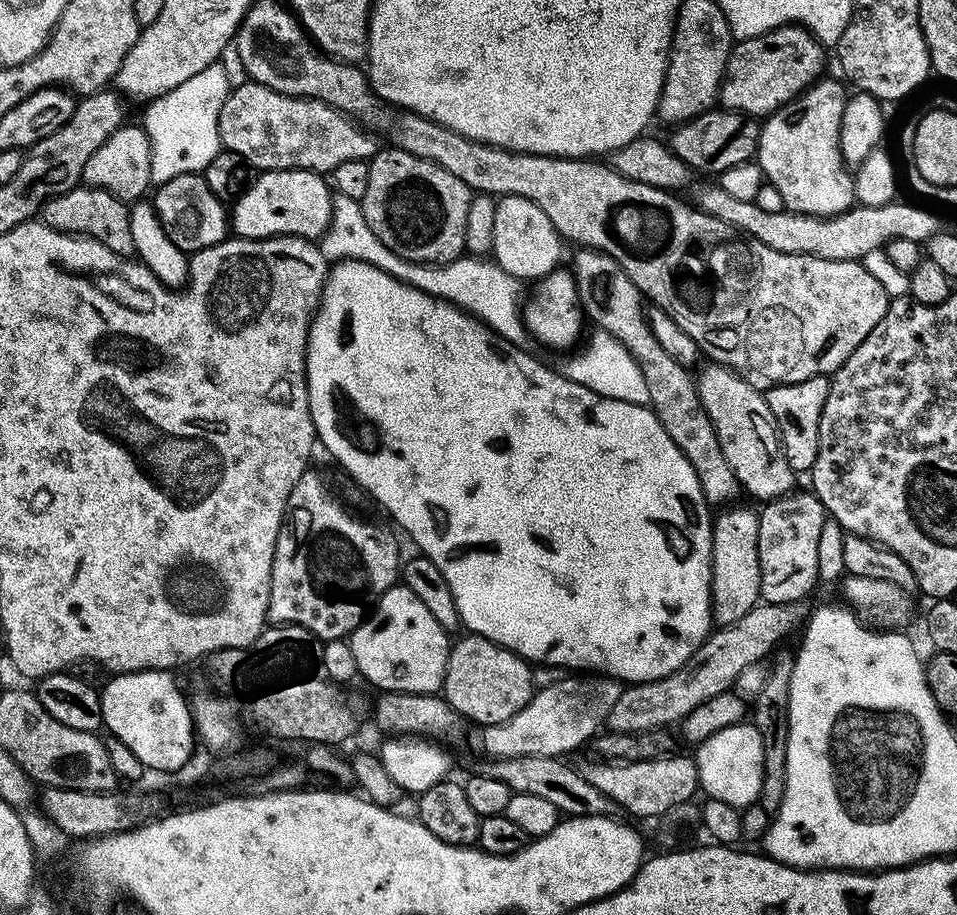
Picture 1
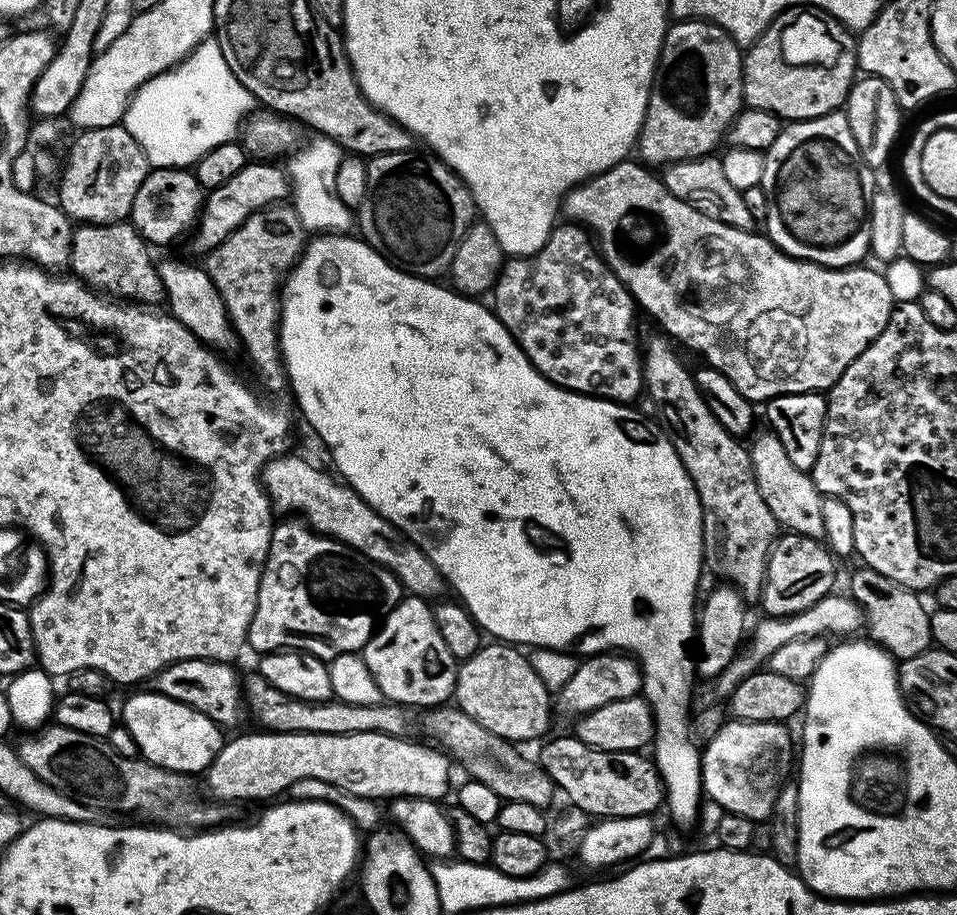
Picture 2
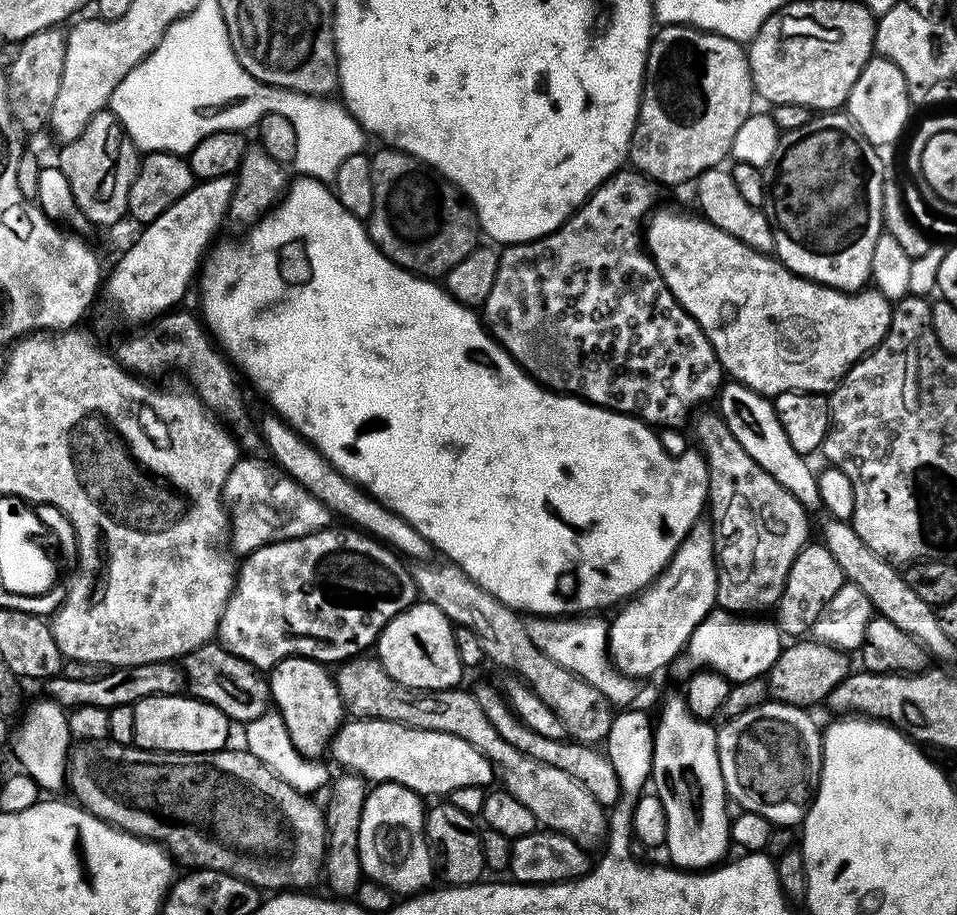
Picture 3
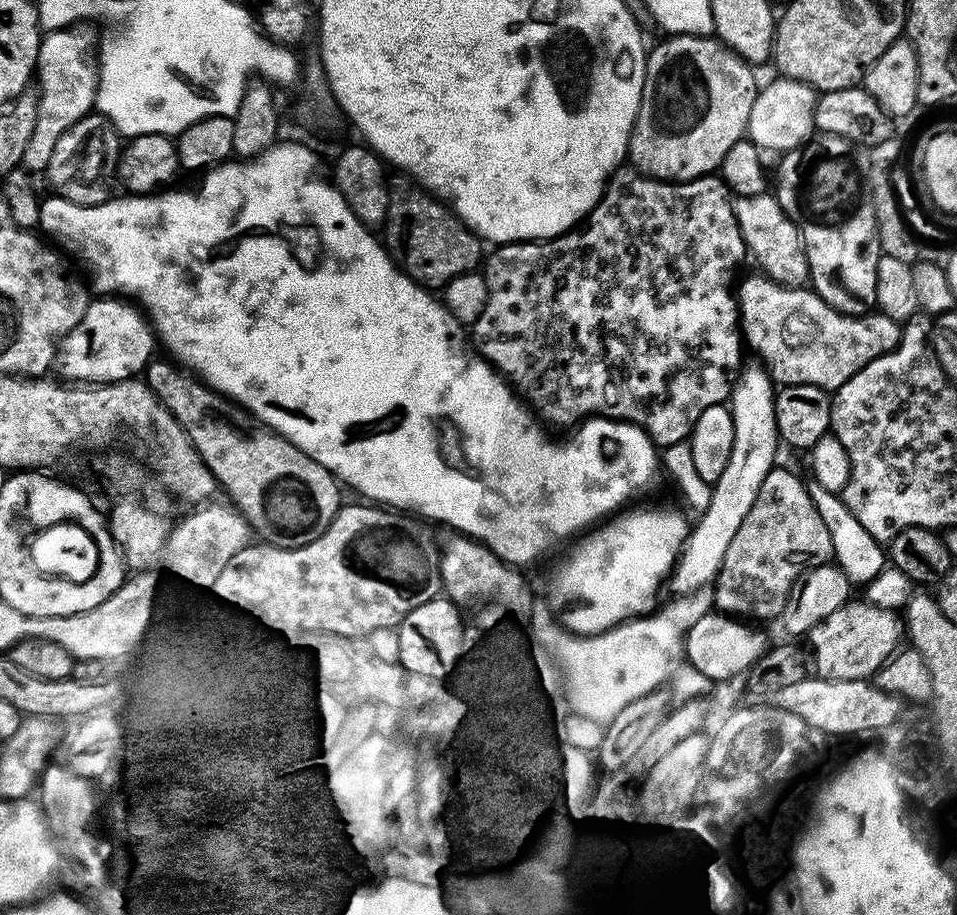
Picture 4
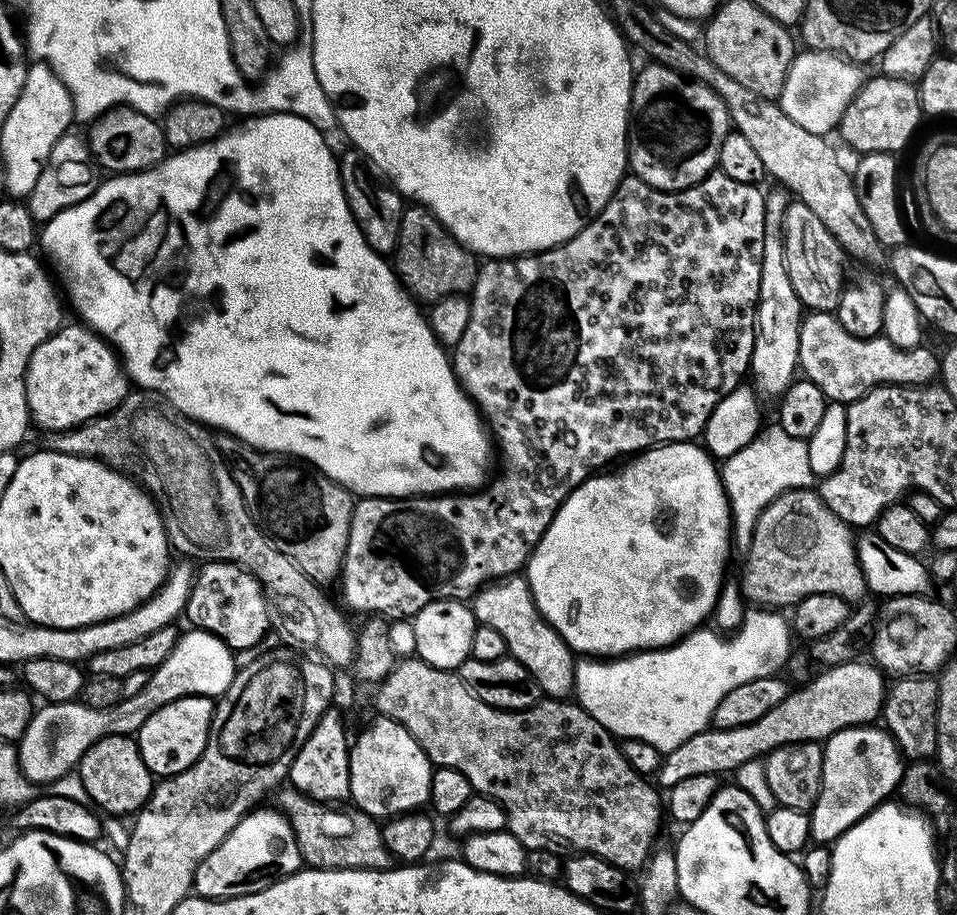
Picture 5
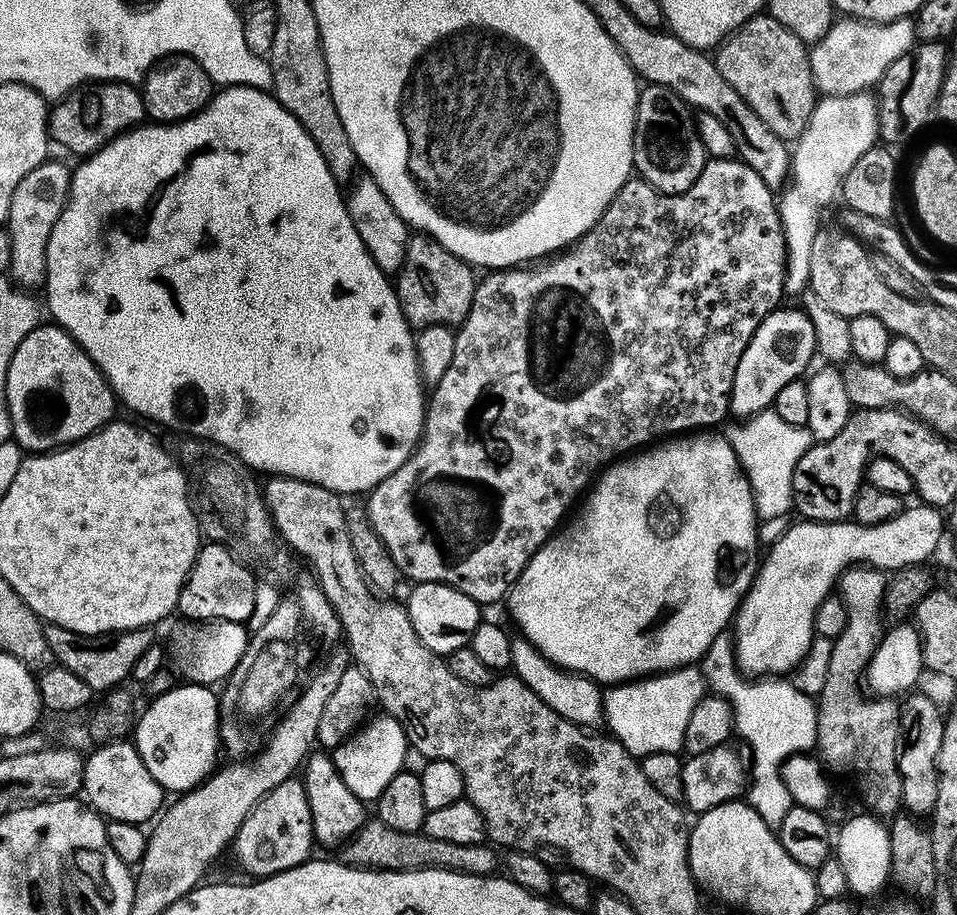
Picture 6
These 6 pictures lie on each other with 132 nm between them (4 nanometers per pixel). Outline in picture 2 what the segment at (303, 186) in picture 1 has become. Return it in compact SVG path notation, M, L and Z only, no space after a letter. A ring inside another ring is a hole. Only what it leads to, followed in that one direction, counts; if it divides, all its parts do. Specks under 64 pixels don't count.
M250 162L242 170L238 170L234 178L222 182L222 186L211 189L205 195L204 207L200 210L200 218L191 237L193 246L201 254L211 252L223 240L230 238L230 234L234 234L234 230L238 230L248 216L253 216L255 212L261 212L263 208L283 201L289 192L290 181L287 171L279 163Z

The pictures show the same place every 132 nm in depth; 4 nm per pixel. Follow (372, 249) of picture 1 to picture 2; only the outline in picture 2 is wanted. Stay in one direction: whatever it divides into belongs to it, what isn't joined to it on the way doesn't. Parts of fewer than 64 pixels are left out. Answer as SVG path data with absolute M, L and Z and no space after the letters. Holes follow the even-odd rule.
M329 138L321 139L321 141L321 144L319 144L316 140L312 142L310 140L299 152L295 153L295 155L287 161L286 171L290 181L290 200L295 207L298 218L302 222L305 233L344 234L351 229L348 227L354 224L353 209L345 206L342 202L342 198L338 198L338 194L336 193L338 166L344 161L345 153L336 141Z

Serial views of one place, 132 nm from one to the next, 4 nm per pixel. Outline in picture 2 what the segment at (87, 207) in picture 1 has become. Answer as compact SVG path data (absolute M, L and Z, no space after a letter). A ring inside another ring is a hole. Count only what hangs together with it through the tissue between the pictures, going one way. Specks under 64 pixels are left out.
M130 222L81 223L72 233L70 268L85 284L103 290L121 301L160 306L165 303L166 295L157 261L152 261L148 251L148 241L141 238L140 231Z

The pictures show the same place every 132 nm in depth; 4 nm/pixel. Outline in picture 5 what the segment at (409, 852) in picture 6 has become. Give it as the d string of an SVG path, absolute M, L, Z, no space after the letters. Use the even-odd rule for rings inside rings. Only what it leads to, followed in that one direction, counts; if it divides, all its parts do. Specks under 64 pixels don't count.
M284 786L275 793L275 807L288 817L290 826L294 830L294 838L298 842L301 861L310 868L325 868L326 870L387 870L393 867L394 857L383 844L381 825L367 813L352 806L347 812L344 806L329 806L318 800L312 800L302 794L297 788Z

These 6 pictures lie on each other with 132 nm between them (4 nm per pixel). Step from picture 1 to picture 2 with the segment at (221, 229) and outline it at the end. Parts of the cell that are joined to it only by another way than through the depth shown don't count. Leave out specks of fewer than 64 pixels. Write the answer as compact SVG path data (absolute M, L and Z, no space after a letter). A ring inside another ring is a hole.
M152 168L142 186L138 186L138 194L134 194L130 223L140 231L141 238L147 240L149 245L172 244L182 239L184 232L191 233L195 229L200 210L204 207L205 195L206 190L198 182L195 171L188 168Z

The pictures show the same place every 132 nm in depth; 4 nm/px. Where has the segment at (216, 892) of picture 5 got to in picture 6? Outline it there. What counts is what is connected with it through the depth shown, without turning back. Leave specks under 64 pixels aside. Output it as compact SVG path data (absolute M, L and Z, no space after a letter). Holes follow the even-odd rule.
M291 778L274 787L253 806L248 817L242 822L241 828L238 829L236 836L231 840L230 852L236 855L241 870L249 872L249 877L263 878L304 864L313 855L312 848L314 849L312 811L310 810L308 795L304 789L304 781L300 778Z

